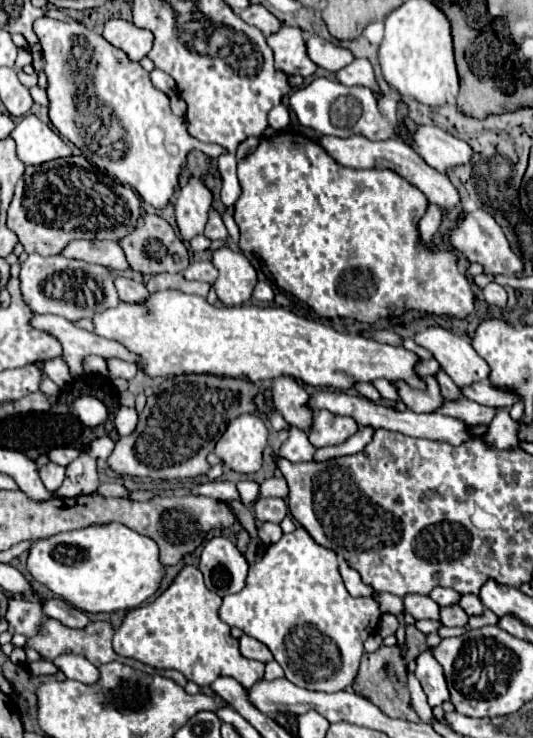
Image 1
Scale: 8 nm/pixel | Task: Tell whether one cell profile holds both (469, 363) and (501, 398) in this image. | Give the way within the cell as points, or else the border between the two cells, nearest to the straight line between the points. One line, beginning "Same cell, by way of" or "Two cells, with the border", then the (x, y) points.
Two cells, with the border (461, 388), (466, 388), (474, 385), (475, 382), (482, 382), (489, 379)

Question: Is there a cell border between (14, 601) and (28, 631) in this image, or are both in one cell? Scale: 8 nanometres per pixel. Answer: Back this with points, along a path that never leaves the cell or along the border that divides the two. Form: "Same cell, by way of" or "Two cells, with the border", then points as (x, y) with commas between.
Same cell, by way of (33, 609)

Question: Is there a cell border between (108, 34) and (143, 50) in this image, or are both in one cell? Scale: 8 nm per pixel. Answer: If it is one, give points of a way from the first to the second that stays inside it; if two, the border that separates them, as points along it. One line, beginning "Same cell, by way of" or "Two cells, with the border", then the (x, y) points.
Same cell, by way of (129, 31)

